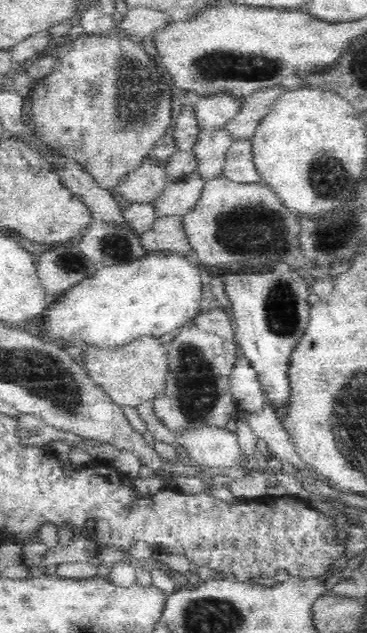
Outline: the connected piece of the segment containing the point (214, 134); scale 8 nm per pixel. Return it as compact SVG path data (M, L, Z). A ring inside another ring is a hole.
M222 129L202 130L196 137L192 154L196 158L196 169L204 181L210 181L222 173L226 151L232 145L228 131Z

